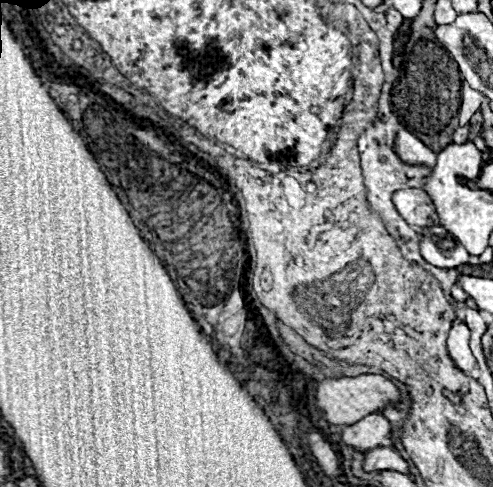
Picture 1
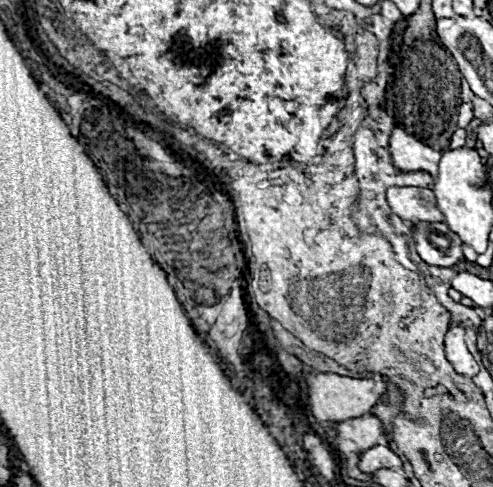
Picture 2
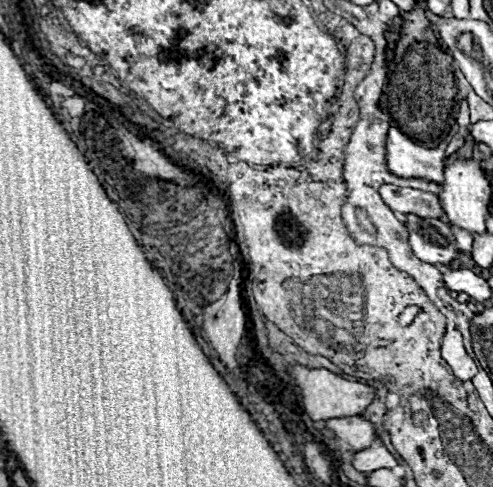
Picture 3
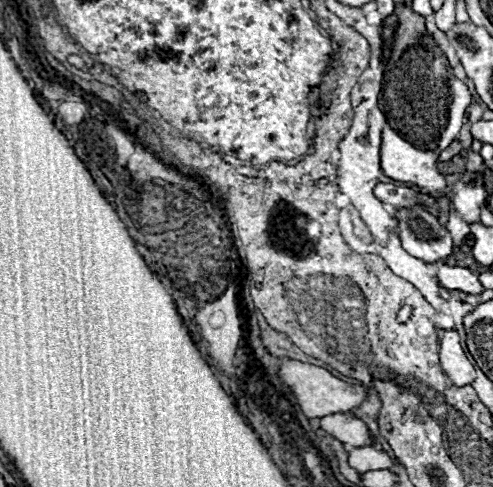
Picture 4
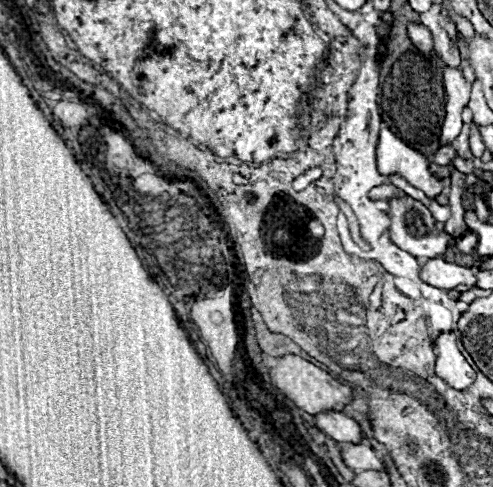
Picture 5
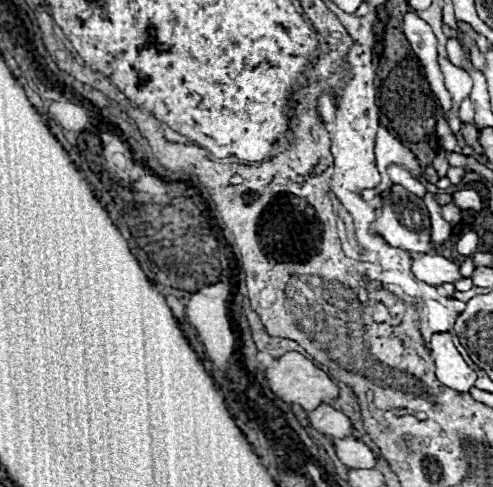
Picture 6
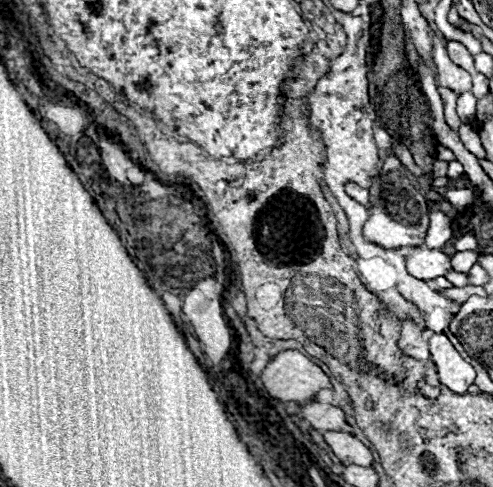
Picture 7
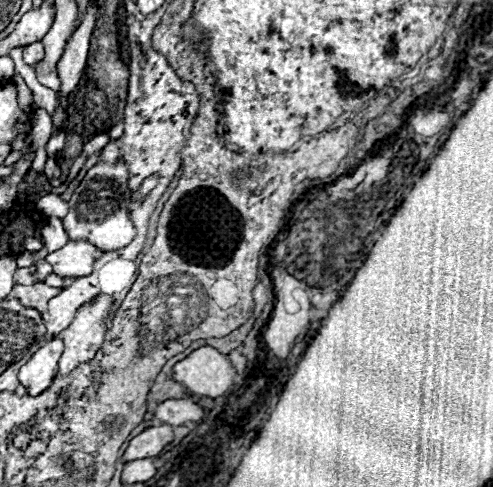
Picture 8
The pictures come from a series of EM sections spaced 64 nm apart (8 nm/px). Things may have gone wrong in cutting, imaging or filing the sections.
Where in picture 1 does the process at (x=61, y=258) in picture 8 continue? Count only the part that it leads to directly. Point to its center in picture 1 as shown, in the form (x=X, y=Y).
(x=490, y=299)

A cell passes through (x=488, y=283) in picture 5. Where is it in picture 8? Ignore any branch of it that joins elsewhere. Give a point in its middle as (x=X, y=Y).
(x=26, y=276)

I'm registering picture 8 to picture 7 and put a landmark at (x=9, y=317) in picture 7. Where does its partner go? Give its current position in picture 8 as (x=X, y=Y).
(x=483, y=317)

